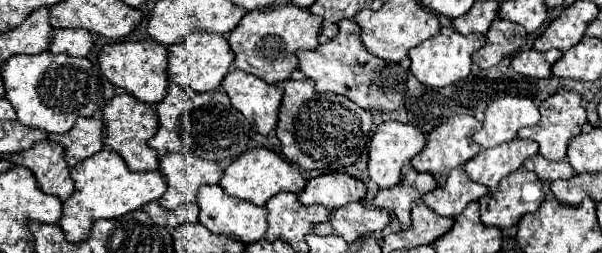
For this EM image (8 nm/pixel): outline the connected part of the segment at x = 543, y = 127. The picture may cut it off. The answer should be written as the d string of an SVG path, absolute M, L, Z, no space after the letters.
M558 91L554 95L550 95L542 105L540 105L540 123L536 123L534 127L528 129L520 129L518 137L520 139L532 139L540 145L540 155L548 161L564 161L566 159L566 147L570 143L572 137L576 137L578 133L582 133L584 125L586 125L586 111L580 103L580 95L574 91Z

